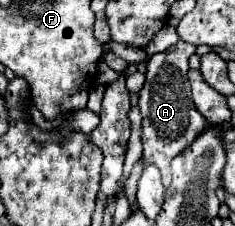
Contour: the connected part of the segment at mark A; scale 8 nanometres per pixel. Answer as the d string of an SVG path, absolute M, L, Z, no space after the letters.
M177 42L175 46L153 54L147 62L147 80L139 92L139 110L143 116L141 122L141 140L143 140L143 156L141 162L143 166L157 166L161 172L163 186L169 188L171 184L171 172L169 164L171 160L185 152L195 138L199 138L207 130L205 118L197 112L193 106L193 100L189 98L189 80L185 78L189 70L189 58L195 52L193 44L187 42Z

